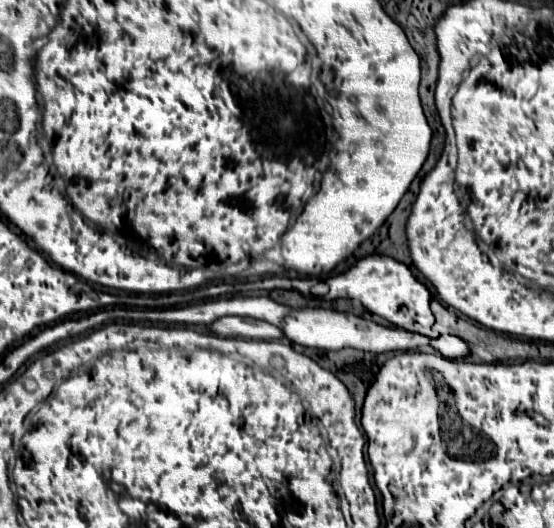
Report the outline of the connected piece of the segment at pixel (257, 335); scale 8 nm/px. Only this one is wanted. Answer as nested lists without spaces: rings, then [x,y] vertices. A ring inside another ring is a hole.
[[[225,316],[217,320],[211,330],[219,336],[233,336],[233,338],[255,338],[255,340],[281,340],[283,334],[277,326],[255,320],[255,318],[241,318],[241,316]]]

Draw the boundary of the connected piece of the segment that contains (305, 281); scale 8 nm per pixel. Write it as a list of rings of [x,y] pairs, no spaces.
[[[385,254],[363,256],[347,272],[337,274],[337,276],[329,276],[325,280],[317,280],[317,278],[279,278],[279,276],[257,280],[257,290],[275,290],[275,288],[297,290],[303,296],[321,296],[325,300],[337,300],[337,298],[359,300],[369,312],[389,320],[391,324],[395,324],[399,328],[405,328],[405,330],[417,332],[417,334],[425,334],[429,338],[439,336],[439,332],[433,330],[435,318],[433,318],[431,308],[429,308],[431,292],[427,290],[427,286],[423,282],[419,282],[411,274],[411,270],[403,262],[393,260]]]

